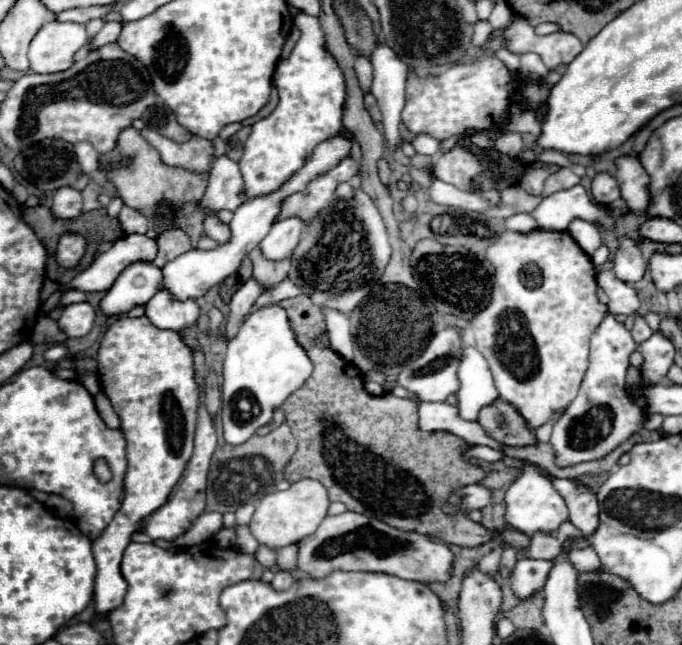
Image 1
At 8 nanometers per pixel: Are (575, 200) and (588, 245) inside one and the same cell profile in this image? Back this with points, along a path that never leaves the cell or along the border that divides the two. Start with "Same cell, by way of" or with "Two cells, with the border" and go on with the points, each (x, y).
Two cells, with the border (568, 231), (569, 224), (576, 219), (586, 220), (587, 222), (601, 226), (601, 228)

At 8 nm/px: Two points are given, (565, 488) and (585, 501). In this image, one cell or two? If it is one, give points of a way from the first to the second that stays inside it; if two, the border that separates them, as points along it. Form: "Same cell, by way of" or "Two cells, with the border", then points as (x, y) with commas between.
Same cell, by way of (579, 500)

